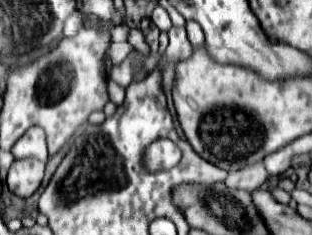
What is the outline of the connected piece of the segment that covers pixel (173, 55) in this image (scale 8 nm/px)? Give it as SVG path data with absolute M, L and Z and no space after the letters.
M171 27L167 31L167 37L169 37L169 45L167 45L167 51L163 55L163 61L169 61L169 63L175 63L179 60L186 60L191 57L193 49L189 45L189 39L187 39L187 33L183 27Z

